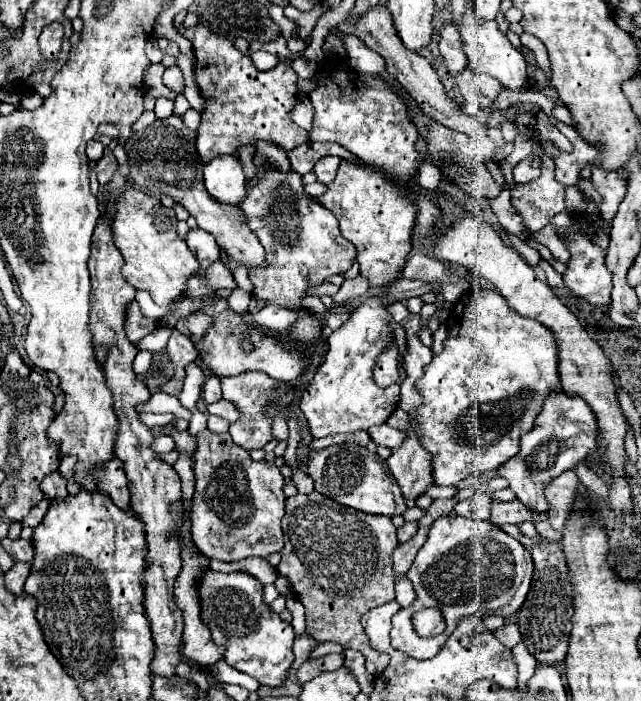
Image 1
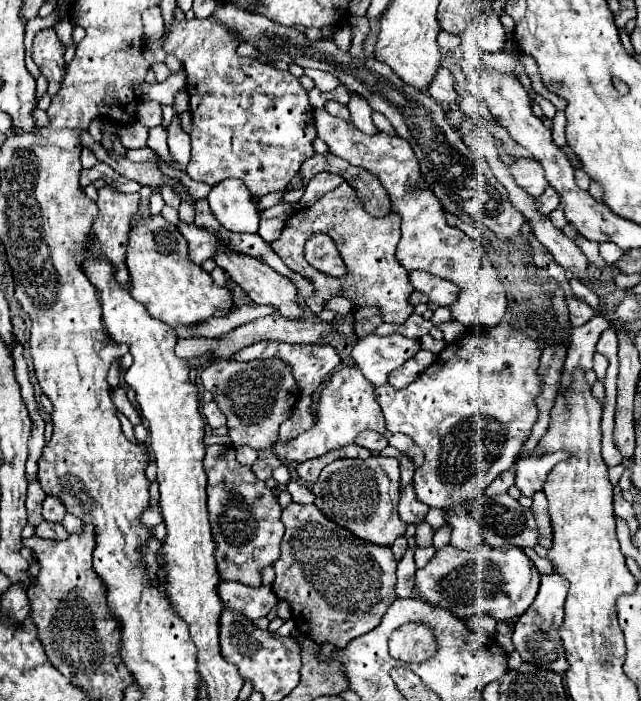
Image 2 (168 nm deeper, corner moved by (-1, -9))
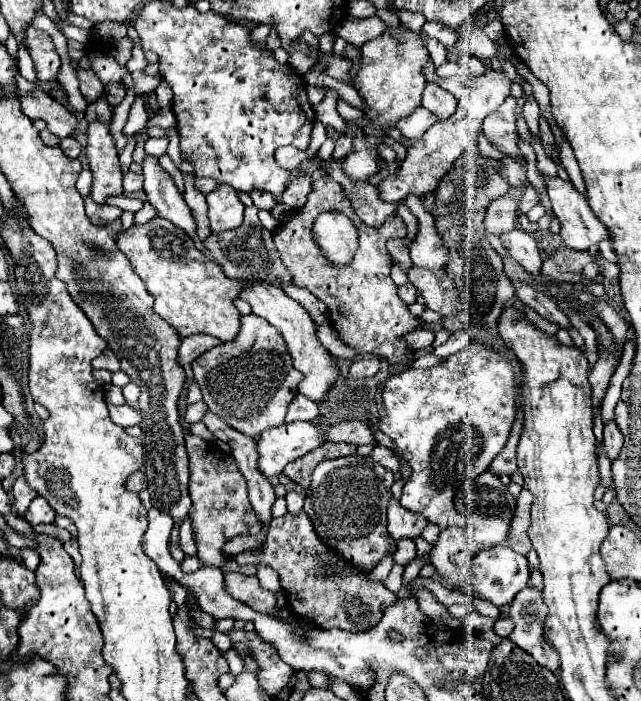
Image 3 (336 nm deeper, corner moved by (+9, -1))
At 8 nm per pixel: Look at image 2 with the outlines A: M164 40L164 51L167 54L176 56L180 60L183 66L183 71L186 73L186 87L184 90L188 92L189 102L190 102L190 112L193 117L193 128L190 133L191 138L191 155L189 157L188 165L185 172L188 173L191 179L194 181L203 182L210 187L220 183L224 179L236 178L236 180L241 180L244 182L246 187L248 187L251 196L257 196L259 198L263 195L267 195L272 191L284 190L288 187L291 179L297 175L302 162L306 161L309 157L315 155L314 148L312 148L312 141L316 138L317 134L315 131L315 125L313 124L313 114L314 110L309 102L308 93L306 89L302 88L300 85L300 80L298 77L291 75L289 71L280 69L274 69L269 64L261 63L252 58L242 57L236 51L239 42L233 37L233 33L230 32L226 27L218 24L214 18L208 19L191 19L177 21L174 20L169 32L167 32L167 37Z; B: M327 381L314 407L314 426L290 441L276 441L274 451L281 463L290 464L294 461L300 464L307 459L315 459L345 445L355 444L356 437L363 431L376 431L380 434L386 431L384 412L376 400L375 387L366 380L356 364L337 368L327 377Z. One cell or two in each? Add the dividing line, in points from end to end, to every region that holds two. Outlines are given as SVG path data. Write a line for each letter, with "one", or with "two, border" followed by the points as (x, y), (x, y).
A: one
B: one

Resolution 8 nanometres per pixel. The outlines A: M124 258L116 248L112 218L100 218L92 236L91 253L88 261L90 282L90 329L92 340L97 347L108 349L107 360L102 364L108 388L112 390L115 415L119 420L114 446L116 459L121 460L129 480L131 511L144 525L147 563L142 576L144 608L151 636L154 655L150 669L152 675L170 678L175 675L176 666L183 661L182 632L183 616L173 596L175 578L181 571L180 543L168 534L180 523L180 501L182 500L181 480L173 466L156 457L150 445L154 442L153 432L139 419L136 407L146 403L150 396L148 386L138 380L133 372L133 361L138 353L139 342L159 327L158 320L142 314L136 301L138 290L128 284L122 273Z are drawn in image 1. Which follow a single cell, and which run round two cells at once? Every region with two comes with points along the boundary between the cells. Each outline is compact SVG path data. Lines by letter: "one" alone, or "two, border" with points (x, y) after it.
A: two, border (135, 300), (133, 299), (124, 308), (124, 332), (126, 337), (135, 345)

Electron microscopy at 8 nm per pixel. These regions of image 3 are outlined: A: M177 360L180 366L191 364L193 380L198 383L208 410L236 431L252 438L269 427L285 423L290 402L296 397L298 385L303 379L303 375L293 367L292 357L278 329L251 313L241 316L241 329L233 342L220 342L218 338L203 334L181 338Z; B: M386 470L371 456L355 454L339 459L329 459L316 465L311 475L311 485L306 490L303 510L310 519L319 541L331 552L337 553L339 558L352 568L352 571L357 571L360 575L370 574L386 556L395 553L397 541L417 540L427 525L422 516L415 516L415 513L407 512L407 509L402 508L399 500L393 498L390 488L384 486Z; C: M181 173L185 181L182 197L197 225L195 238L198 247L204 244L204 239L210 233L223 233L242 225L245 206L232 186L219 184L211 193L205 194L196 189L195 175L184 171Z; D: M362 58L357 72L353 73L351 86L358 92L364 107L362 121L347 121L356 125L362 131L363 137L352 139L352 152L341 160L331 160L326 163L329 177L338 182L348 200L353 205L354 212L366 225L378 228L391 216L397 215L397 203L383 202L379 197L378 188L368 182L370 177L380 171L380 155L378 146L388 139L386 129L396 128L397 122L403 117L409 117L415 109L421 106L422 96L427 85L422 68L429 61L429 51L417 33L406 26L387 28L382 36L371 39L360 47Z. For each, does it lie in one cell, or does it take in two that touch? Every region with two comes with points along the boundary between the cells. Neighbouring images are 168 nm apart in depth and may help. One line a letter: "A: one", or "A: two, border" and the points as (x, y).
A: two, border (221, 343), (208, 348), (190, 363)
B: two, border (392, 497), (388, 501), (386, 508), (386, 527), (388, 534), (396, 542)
C: two, border (206, 194), (204, 197), (208, 209), (206, 215), (209, 219), (208, 227), (211, 232)
D: two, border (341, 160), (339, 166), (350, 179), (367, 182)

